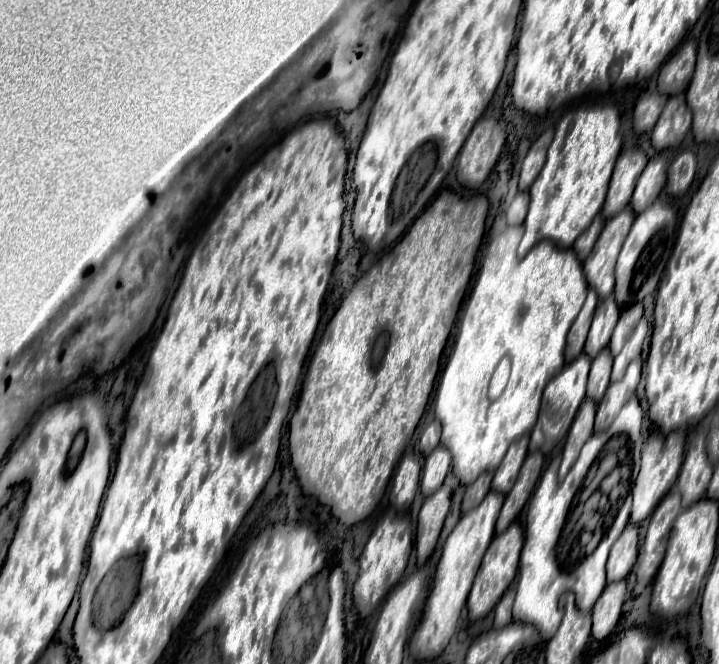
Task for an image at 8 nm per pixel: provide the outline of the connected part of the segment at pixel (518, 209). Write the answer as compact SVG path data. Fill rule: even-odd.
M526 190L518 192L506 210L506 222L508 224L522 224L526 218L526 212L528 212L528 204L530 204L528 192Z

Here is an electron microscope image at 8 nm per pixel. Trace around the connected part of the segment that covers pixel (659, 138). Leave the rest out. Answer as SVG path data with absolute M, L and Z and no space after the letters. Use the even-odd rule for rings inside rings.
M676 94L676 98L668 98L654 130L652 130L652 146L656 150L678 146L690 126L692 114L686 106L686 96Z

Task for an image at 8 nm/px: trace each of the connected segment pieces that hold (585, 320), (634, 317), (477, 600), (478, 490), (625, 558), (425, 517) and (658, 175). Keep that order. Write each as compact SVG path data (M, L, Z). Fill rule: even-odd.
M588 290L588 296L586 296L586 302L578 314L578 318L574 320L572 328L568 330L568 340L566 340L566 362L574 360L582 348L584 348L584 342L586 342L586 334L588 334L588 328L590 328L590 322L592 322L592 314L594 314L594 308L598 304L598 298L596 298L596 292L594 290Z
M634 302L632 306L626 306L620 312L620 320L618 320L618 324L614 328L614 334L612 334L612 340L610 340L610 350L612 350L614 356L620 352L626 338L632 334L632 330L638 324L640 316L642 316L642 304L640 302Z
M512 522L512 526L508 526L508 530L504 530L504 534L496 534L482 558L482 564L480 564L480 570L474 578L474 584L472 584L472 590L468 594L468 614L470 614L470 620L478 620L478 618L484 618L494 606L496 602L500 600L500 596L504 594L504 590L508 588L508 584L512 582L516 570L518 570L518 558L520 558L520 550L522 550L522 544L524 544L524 532L522 528Z
M486 470L484 474L480 474L480 478L472 486L466 488L466 494L464 494L464 500L462 500L462 512L468 512L468 510L472 510L474 506L478 506L482 502L482 498L490 490L492 476L494 476L494 472Z
M628 524L610 550L608 564L606 564L608 582L624 580L632 570L636 556L638 556L638 526Z
M444 482L444 486L440 486L440 490L436 490L436 494L430 494L420 508L418 528L416 528L418 564L424 564L428 560L428 556L434 552L444 518L450 510L450 498L452 498L452 488Z
M658 152L652 160L648 160L644 172L636 182L636 188L630 200L630 206L634 208L634 212L638 214L648 204L652 204L662 192L664 184L666 184L666 156L664 152Z

